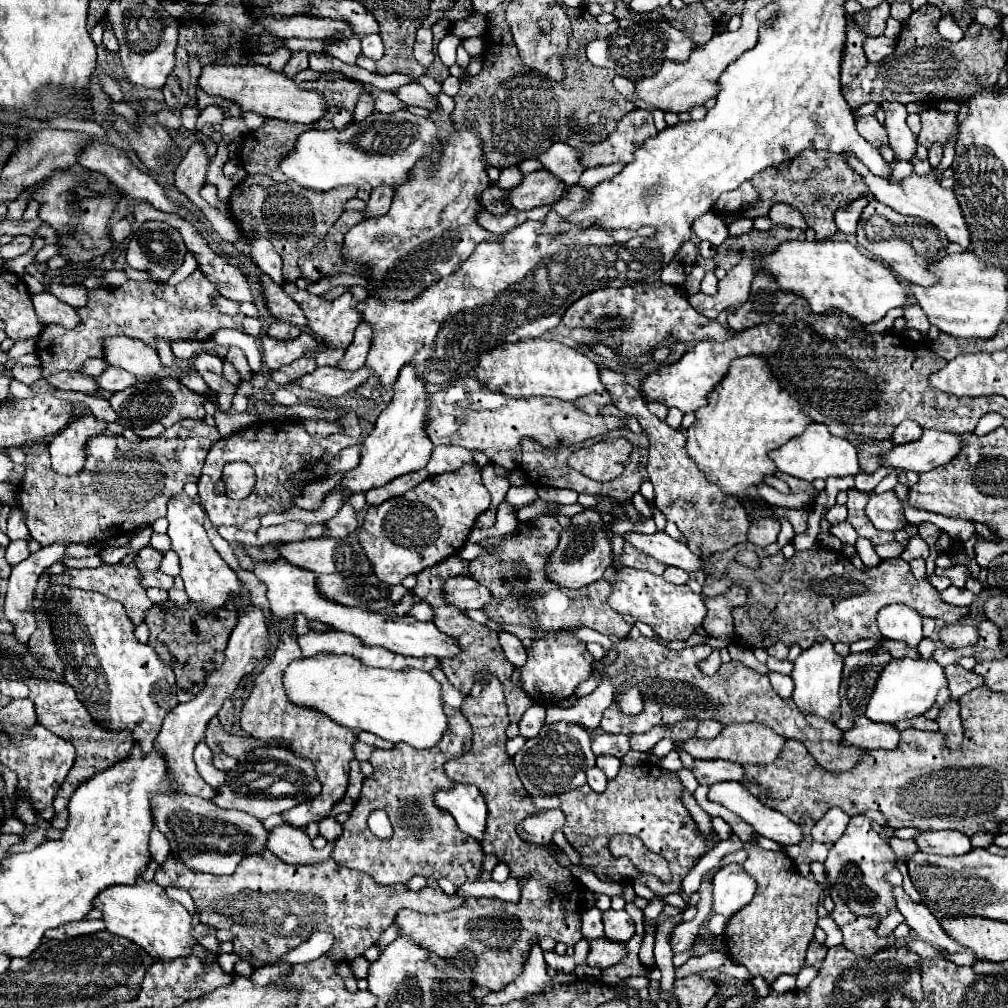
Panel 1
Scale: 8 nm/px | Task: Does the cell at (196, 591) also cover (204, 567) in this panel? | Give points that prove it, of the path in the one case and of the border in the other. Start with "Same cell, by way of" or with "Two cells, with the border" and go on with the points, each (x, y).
Same cell, by way of (201, 579)

